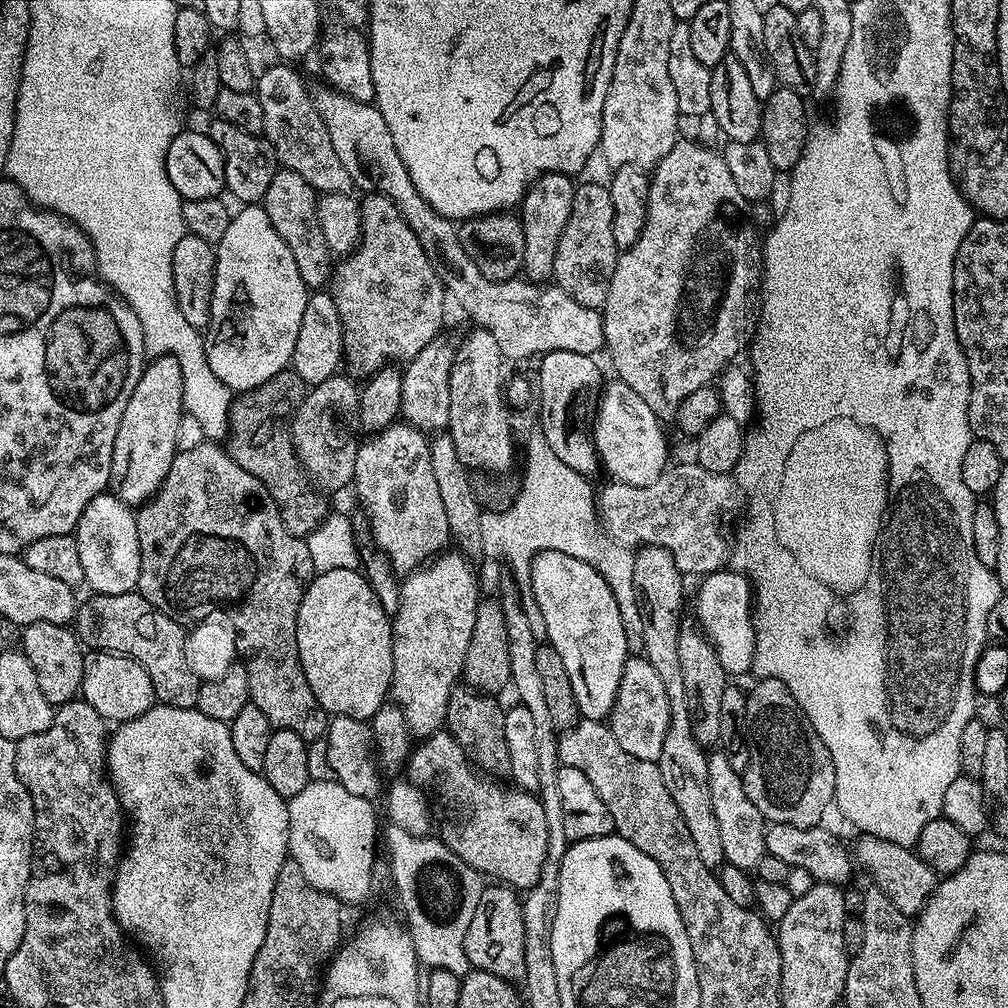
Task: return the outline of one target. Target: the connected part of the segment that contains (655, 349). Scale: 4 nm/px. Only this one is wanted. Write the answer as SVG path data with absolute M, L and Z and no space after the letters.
M680 138L670 154L651 169L642 234L634 246L617 255L610 294L606 294L602 309L604 348L612 359L615 375L664 422L675 417L676 405L686 394L709 387L735 361L732 359L749 347L756 331L762 240L752 220L745 215L746 202L738 194L734 174L730 174L723 155L714 149L692 138Z

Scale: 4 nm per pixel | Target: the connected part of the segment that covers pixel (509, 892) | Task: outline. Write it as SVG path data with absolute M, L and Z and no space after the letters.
M485 887L478 898L474 918L470 918L470 926L466 930L464 949L472 968L486 970L503 980L520 982L526 974L526 930L522 926L522 900L517 889L499 887Z

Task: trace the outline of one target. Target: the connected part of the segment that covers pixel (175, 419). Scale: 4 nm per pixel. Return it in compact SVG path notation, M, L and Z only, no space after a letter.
M173 356L155 357L145 367L142 378L138 378L138 386L134 386L130 402L126 402L122 422L118 422L118 438L114 438L110 484L123 504L148 503L162 486L166 474L170 474L170 462L174 462L178 451L176 439L180 436L183 412L182 370L178 362Z

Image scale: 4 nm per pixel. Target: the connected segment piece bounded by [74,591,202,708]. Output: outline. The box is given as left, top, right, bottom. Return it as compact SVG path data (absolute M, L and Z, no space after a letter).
M139 591L127 592L126 594L99 594L89 595L89 600L79 605L74 617L74 631L83 647L97 652L119 652L121 656L134 658L150 674L150 682L154 682L157 701L161 704L169 704L175 708L195 708L198 702L198 690L202 681L190 670L186 662L186 637L185 625L179 620L162 614L146 598L142 598Z

